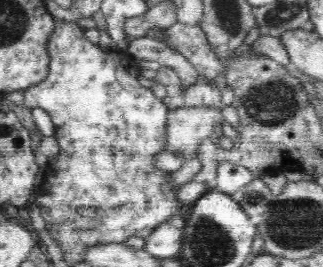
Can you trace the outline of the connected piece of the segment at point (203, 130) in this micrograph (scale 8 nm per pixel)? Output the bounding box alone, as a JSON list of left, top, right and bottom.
[166,105,224,161]

